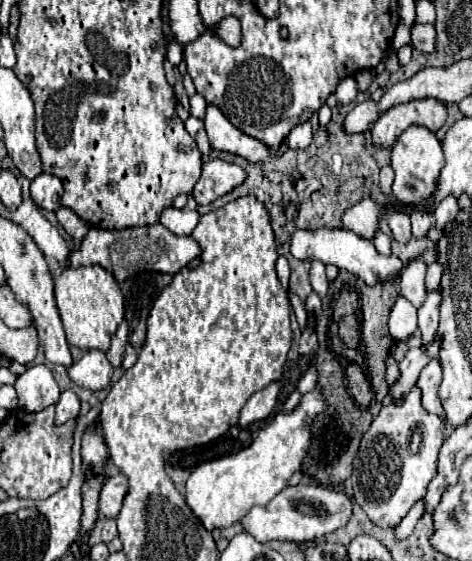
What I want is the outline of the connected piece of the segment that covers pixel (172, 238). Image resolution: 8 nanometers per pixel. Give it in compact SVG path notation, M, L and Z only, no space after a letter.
M161 224L147 226L145 232L143 232L143 226L123 228L123 230L91 228L89 234L83 238L79 250L71 252L69 266L99 264L105 270L113 272L117 282L123 282L127 276L131 276L135 272L143 272L143 270L177 274L197 256L201 256L201 246L191 236L177 236Z

